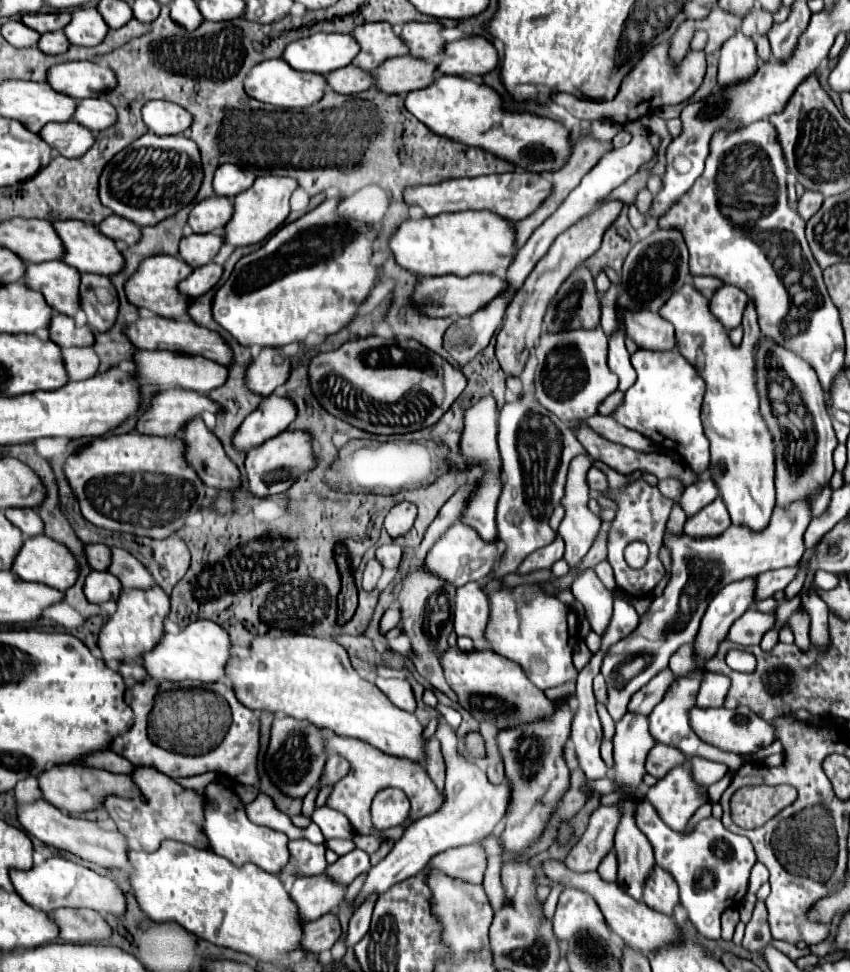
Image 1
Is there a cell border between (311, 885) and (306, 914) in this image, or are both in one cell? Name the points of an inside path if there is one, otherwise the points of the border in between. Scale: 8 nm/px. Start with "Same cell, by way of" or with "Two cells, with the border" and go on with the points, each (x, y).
Same cell, by way of (306, 900)

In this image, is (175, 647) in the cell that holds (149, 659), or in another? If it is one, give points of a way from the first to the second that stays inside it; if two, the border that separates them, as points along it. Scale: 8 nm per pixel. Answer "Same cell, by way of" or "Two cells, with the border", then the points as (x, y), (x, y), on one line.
Same cell, by way of (162, 654)

